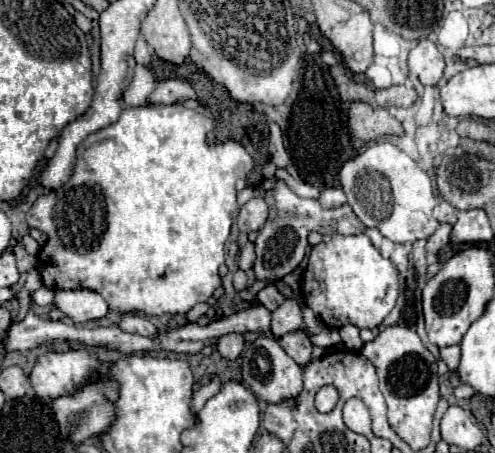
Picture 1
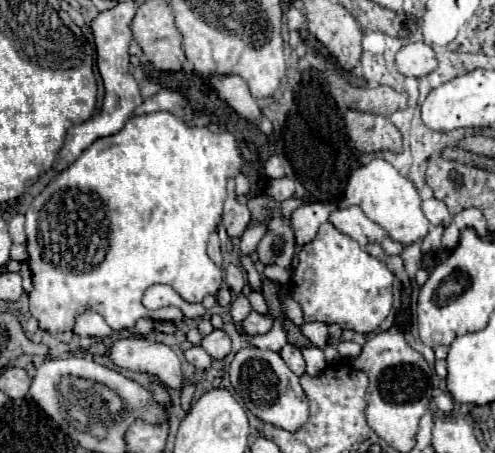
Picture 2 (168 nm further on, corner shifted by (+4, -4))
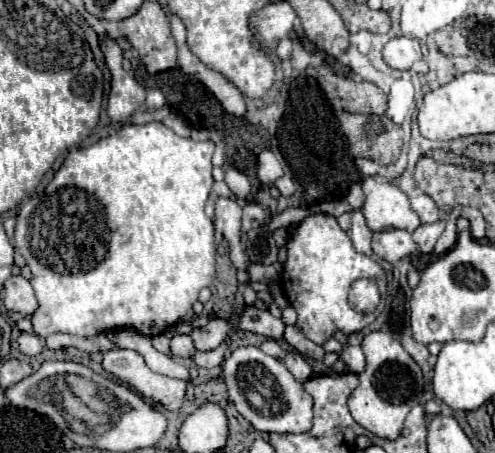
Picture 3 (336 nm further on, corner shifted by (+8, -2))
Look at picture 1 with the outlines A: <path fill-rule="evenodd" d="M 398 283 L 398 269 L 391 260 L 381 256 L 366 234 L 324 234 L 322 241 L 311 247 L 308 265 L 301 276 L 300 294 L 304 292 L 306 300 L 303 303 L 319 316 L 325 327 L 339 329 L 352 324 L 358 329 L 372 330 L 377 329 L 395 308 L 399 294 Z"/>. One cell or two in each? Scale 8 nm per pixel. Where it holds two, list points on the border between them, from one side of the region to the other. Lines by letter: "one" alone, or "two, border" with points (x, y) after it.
A: one

